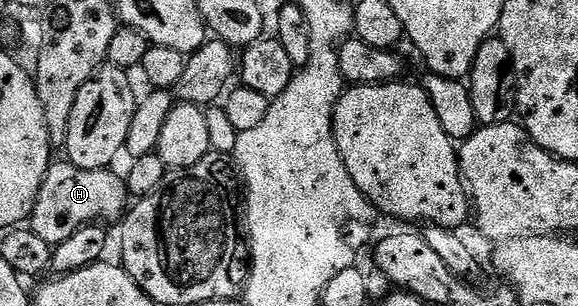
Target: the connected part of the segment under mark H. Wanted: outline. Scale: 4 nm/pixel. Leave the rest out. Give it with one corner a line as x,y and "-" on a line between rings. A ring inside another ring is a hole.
68,161
61,162
51,162
28,220
28,229
52,249
68,241
81,227
97,224
101,215
118,221
128,210
127,180
121,174
118,176
114,169
105,167
80,169

